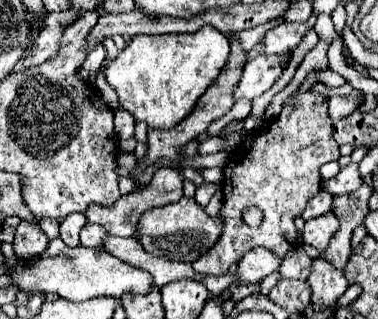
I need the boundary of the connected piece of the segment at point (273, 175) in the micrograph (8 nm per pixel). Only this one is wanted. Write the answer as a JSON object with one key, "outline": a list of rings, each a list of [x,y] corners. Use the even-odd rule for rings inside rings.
{"outline":[[[308,90],[300,96],[290,96],[284,100],[282,112],[276,120],[272,120],[266,128],[248,134],[246,140],[242,140],[238,148],[230,152],[222,186],[222,234],[216,246],[212,246],[192,264],[194,270],[206,276],[222,276],[232,264],[240,262],[240,258],[256,246],[264,246],[278,256],[286,256],[290,248],[298,246],[294,218],[302,214],[306,202],[322,190],[318,168],[324,162],[338,158],[340,152],[332,138],[328,98]],[[248,206],[258,206],[264,212],[264,220],[258,228],[248,228],[242,222],[242,210]]]}

